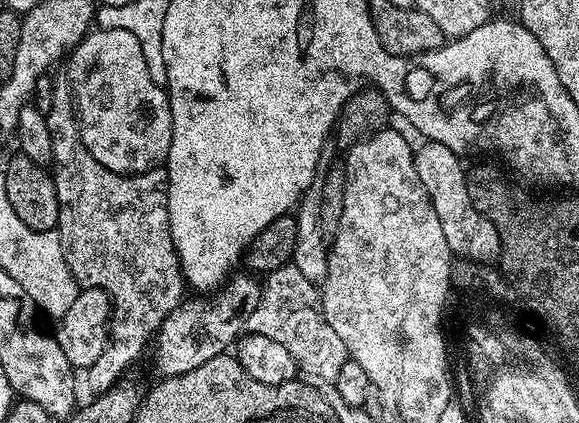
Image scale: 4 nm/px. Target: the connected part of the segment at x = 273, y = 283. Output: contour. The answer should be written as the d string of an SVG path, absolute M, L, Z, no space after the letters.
M284 264L278 270L267 273L260 289L260 301L258 306L254 306L254 314L250 314L246 328L251 335L282 342L303 375L314 374L335 381L338 370L342 370L350 357L342 338L334 334L334 326L326 322L324 313L317 307L317 296L317 285L311 284L298 266Z

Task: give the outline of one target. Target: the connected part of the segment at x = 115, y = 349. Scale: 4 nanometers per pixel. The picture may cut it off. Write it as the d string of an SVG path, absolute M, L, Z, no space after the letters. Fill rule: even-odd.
M57 87L53 94L53 106L47 115L52 143L52 164L60 223L58 231L66 266L70 266L77 285L85 288L100 288L112 298L112 318L108 345L102 350L98 362L86 370L88 388L92 394L108 392L125 379L124 371L144 352L144 347L153 343L162 323L175 308L180 307L185 295L186 281L180 269L180 255L172 241L170 218L168 217L168 194L166 180L159 171L149 170L143 174L111 172L86 150L80 141L78 117L70 103L67 87Z

